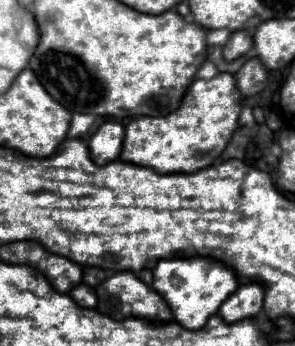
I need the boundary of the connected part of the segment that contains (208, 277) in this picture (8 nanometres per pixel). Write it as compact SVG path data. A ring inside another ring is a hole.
M192 256L192 258L172 258L160 260L154 268L152 288L170 304L174 320L184 328L202 328L206 320L218 312L222 300L238 288L236 274L224 262L208 256Z

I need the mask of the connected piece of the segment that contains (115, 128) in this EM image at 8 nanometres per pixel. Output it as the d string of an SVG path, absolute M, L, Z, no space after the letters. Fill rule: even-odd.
M104 122L90 140L90 154L96 164L106 164L120 156L124 142L124 126L118 122Z

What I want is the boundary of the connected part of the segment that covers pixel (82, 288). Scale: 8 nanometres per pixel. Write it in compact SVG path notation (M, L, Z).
M78 284L78 288L74 288L74 292L70 292L70 296L82 308L94 308L96 306L94 290L90 286L86 286L86 284Z

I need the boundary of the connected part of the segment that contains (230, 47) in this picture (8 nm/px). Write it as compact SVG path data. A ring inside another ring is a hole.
M236 30L230 42L224 46L224 58L236 60L238 56L246 54L252 48L252 32L250 30Z

